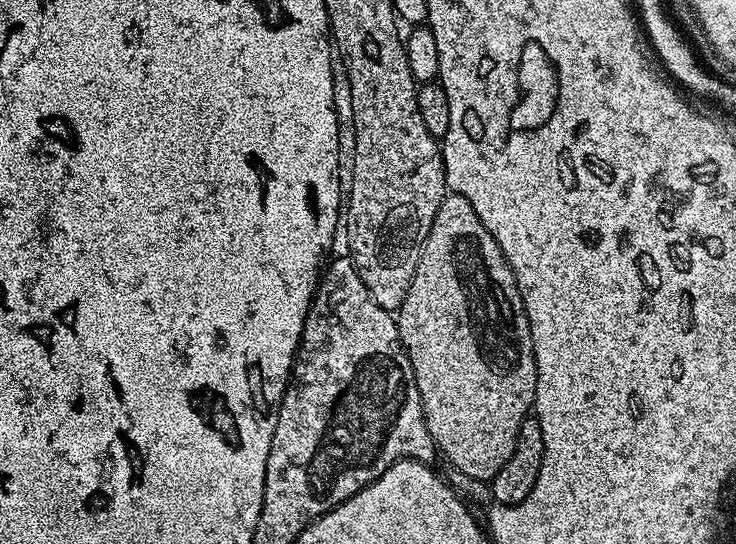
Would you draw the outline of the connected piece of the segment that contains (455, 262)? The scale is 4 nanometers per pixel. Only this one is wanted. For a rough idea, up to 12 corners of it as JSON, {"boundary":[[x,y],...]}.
{"boundary":[[445,195],[396,325],[441,457],[506,466],[536,402],[498,242]]}

